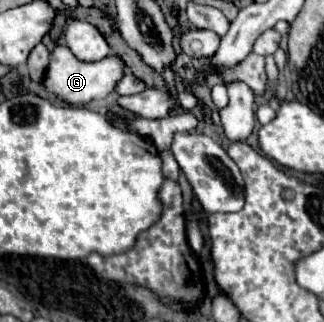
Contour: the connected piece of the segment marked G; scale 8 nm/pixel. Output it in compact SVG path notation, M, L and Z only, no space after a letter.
M57 44L53 48L53 52L51 52L51 62L49 62L47 70L45 70L43 86L45 86L45 90L49 94L53 94L55 98L59 98L65 104L85 106L91 100L105 98L115 88L115 84L121 80L123 72L125 72L123 62L117 56L103 58L101 62L81 62L81 60L77 60L73 56L73 52L67 46Z

